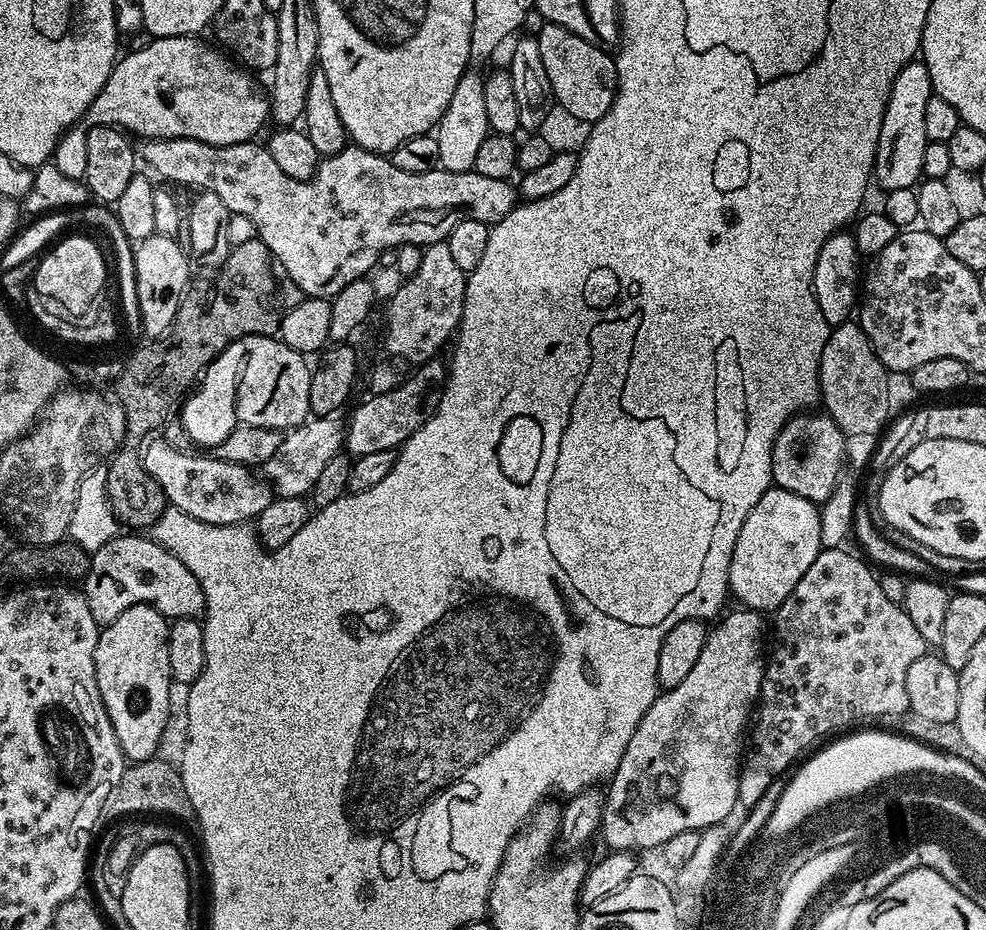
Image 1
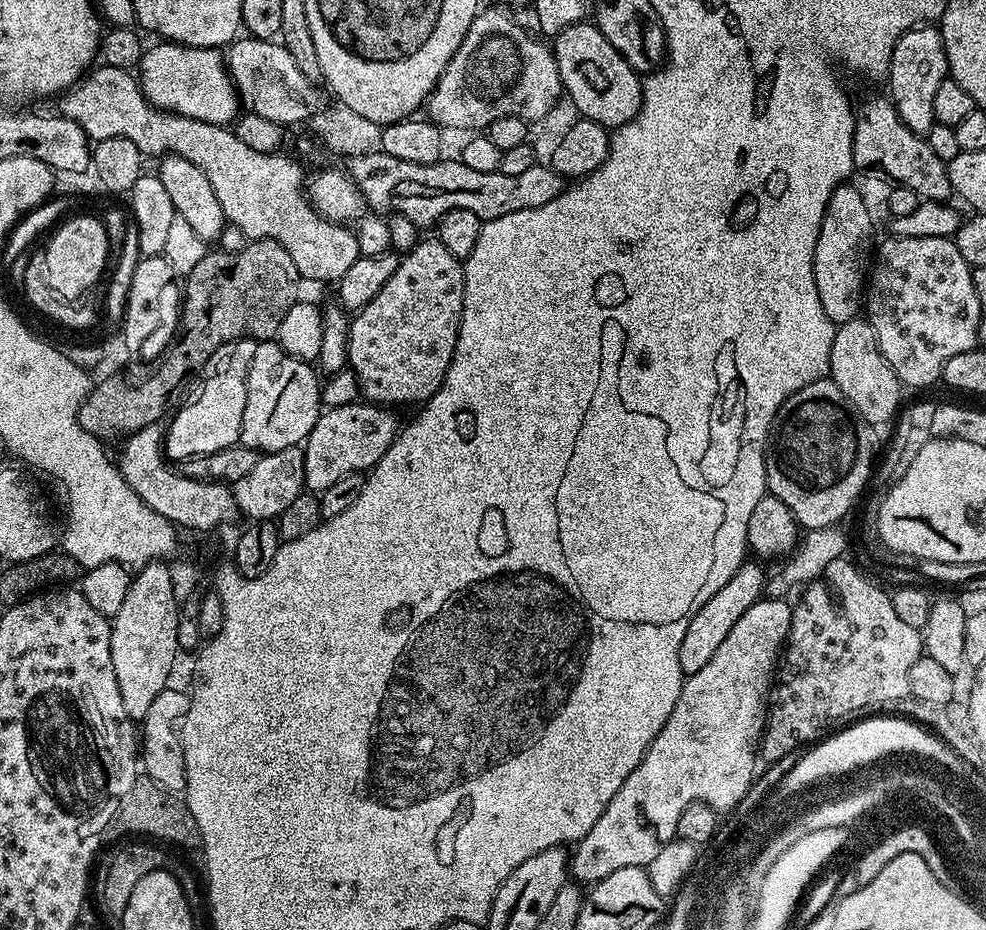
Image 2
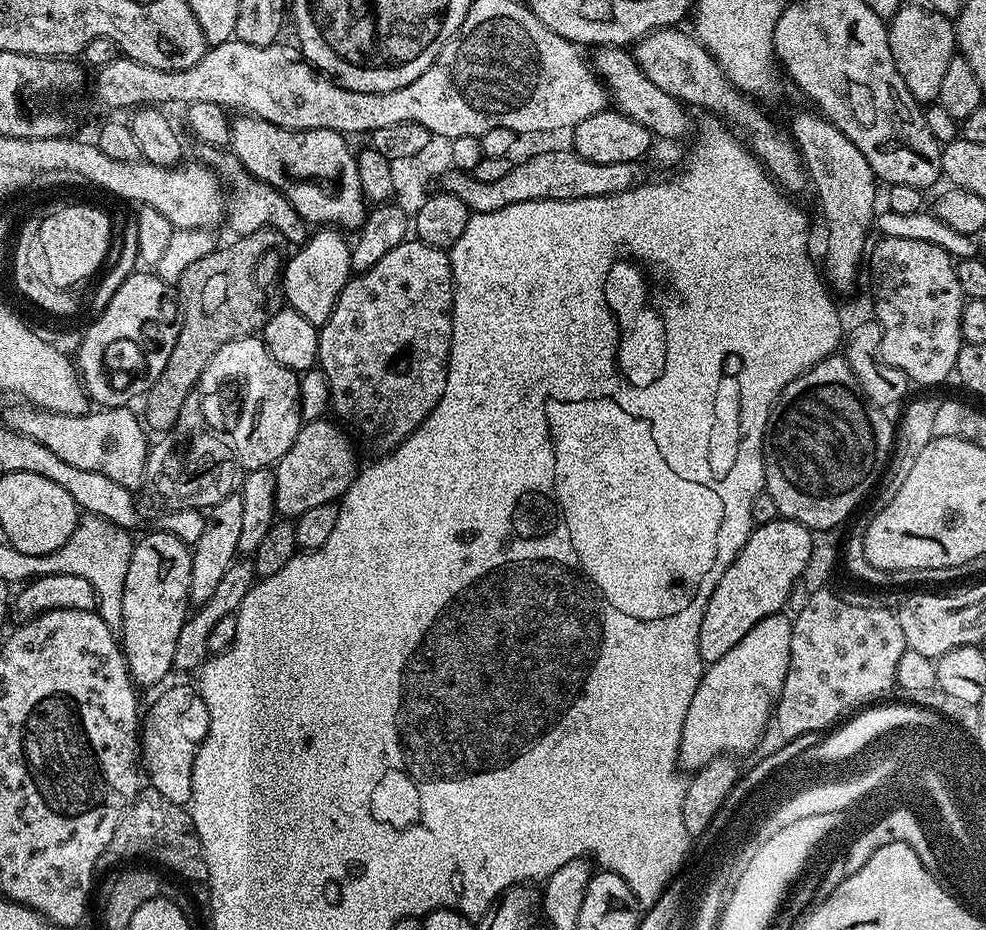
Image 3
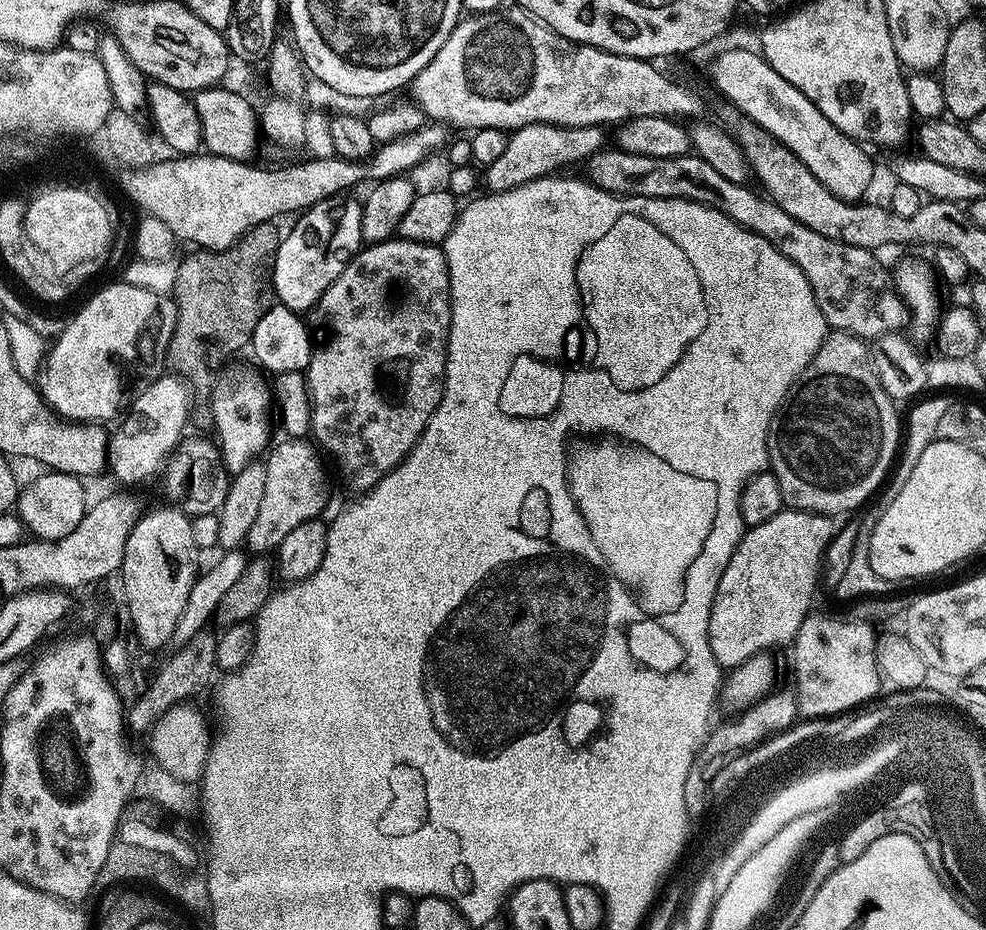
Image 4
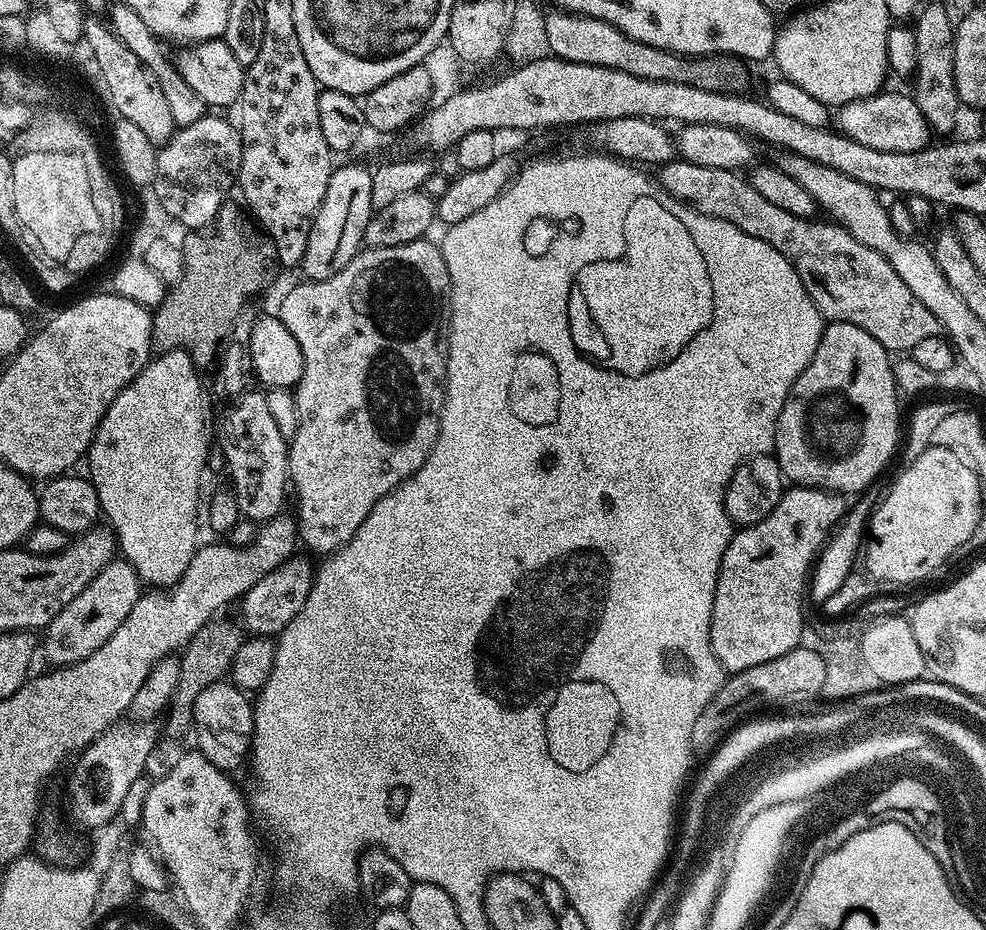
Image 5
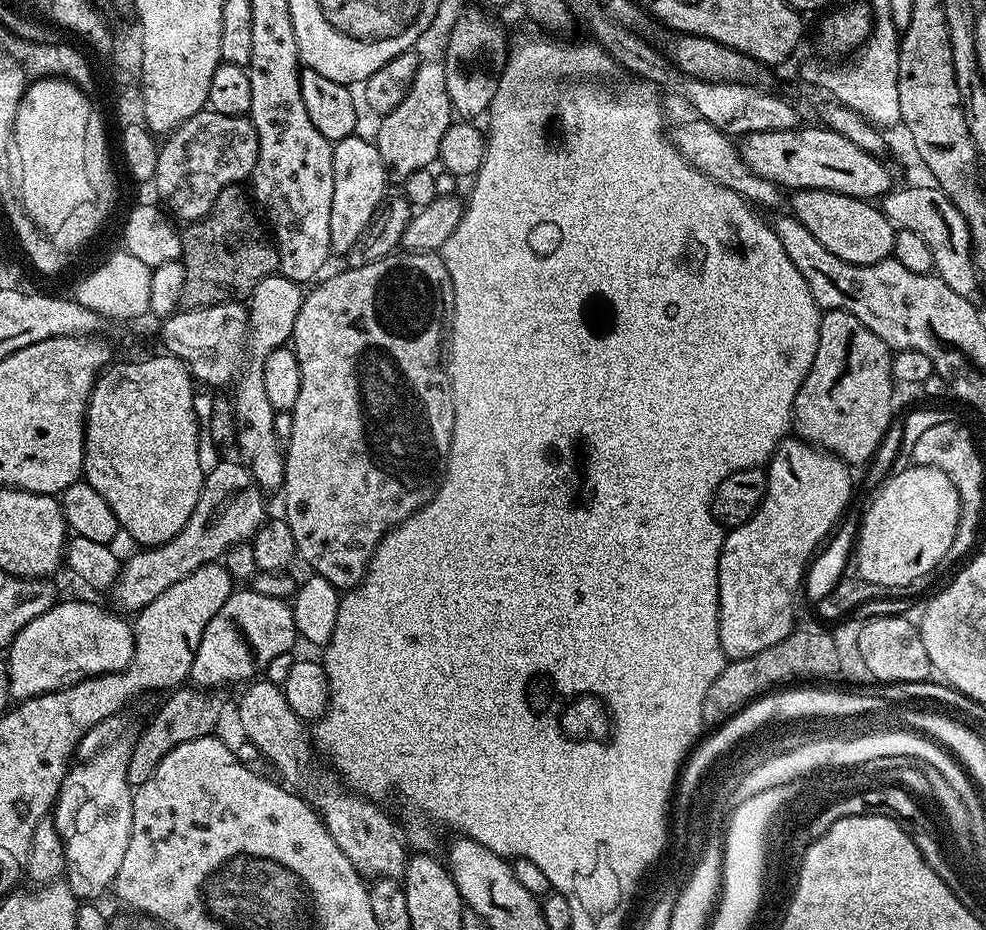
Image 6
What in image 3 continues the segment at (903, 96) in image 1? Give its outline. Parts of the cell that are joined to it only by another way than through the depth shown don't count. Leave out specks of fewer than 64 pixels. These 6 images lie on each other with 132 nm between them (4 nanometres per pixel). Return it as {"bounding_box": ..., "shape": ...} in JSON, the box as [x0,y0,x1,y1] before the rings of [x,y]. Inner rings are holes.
{"bounding_box":[887,2,958,106],"shape":[[[905,2],[890,17],[887,30],[890,54],[894,54],[894,66],[898,66],[902,82],[906,82],[906,90],[910,90],[917,104],[928,106],[939,101],[946,66],[950,66],[953,56],[957,55],[958,45],[953,21],[941,12],[920,4]]]}

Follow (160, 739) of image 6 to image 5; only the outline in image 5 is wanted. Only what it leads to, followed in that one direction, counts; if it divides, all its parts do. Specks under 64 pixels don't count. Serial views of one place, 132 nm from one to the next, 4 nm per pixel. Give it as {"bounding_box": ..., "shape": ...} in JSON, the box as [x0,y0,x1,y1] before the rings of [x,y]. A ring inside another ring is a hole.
{"bounding_box":[163,619,242,736],"shape":[[[220,619],[208,620],[206,626],[202,626],[202,630],[198,630],[198,634],[194,634],[194,638],[190,638],[188,645],[179,653],[178,686],[174,690],[172,702],[168,705],[166,715],[163,717],[164,728],[172,736],[184,736],[188,731],[193,731],[192,711],[196,697],[211,683],[223,681],[232,671],[234,654],[242,639],[242,628],[235,619],[234,621]]]}

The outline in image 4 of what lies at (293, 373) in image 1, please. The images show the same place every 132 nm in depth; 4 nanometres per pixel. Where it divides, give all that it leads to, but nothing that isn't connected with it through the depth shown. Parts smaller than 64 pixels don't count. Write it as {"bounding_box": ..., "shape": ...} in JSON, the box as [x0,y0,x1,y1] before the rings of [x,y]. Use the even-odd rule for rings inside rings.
{"bounding_box":[210,367,274,474],"shape":[[[229,367],[217,379],[210,397],[212,396],[212,424],[216,427],[214,440],[220,449],[224,468],[230,474],[235,474],[253,463],[259,457],[256,455],[269,447],[273,439],[271,436],[274,420],[273,417],[272,420],[268,417],[268,407],[273,407],[274,397],[270,391],[269,381],[264,381],[265,377],[255,367],[231,368]]]}

